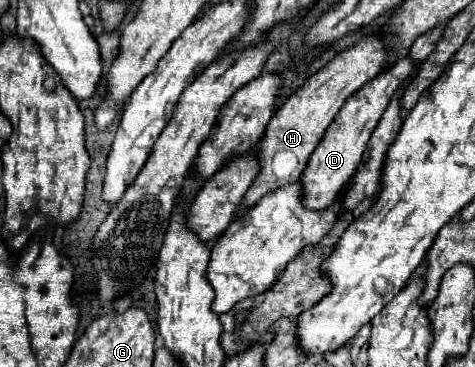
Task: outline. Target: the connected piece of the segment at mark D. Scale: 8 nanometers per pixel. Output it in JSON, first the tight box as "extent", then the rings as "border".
{"extent":[300,57,412,211],"border":[[[404,57],[398,63],[394,63],[394,67],[390,67],[388,71],[380,73],[378,77],[368,81],[364,87],[360,87],[344,103],[342,111],[338,111],[334,121],[328,125],[322,141],[318,143],[314,153],[310,155],[310,161],[308,161],[308,165],[306,165],[306,169],[304,169],[302,177],[300,177],[302,205],[306,209],[324,211],[324,209],[334,205],[340,191],[348,183],[350,175],[356,171],[358,163],[362,161],[362,155],[364,155],[364,151],[368,147],[368,139],[370,139],[372,131],[376,129],[382,113],[386,111],[392,93],[398,89],[402,79],[406,79],[406,75],[410,75],[410,71],[412,71],[412,63],[410,63],[408,57]]]}

